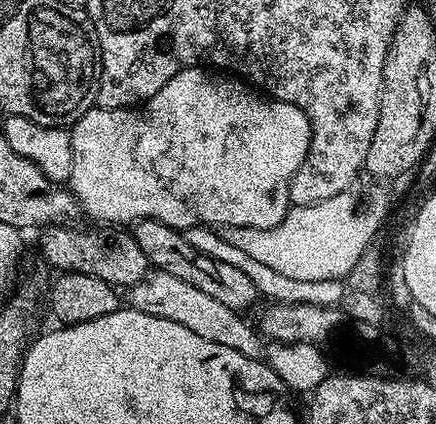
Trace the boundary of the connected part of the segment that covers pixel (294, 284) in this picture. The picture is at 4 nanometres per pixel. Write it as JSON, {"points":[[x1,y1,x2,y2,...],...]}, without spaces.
{"points":[[213,227,188,228,185,229,184,234,188,238,188,243,196,246,199,256,216,258,216,262,225,262,236,266,236,270,244,270,244,274,248,274,248,278,252,278,252,284,256,286,259,297,265,298,267,301,275,304,307,304,308,306,332,308,341,305,348,296,348,289,346,290,342,280,324,278,316,282,304,282,300,278,288,278,285,274,272,270,272,266,264,266,264,262,256,262,256,258,252,258,252,254,248,254,241,243,233,244,232,241,225,240,221,236,223,233]]}

